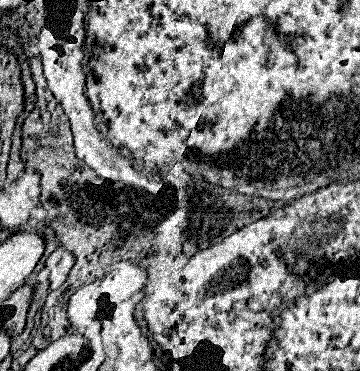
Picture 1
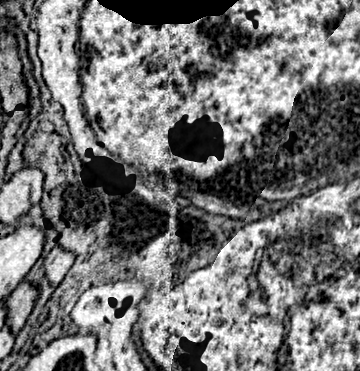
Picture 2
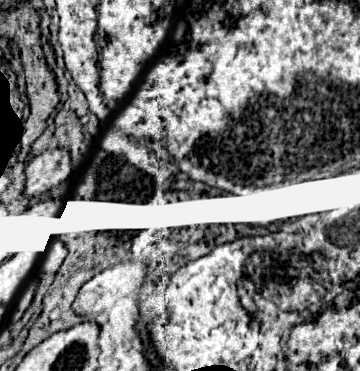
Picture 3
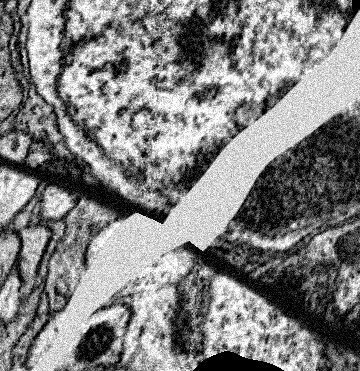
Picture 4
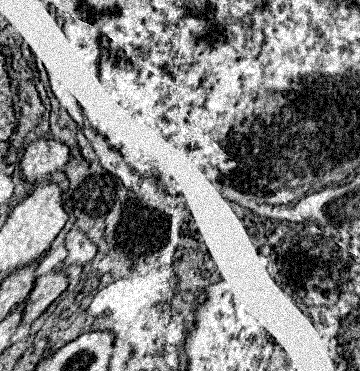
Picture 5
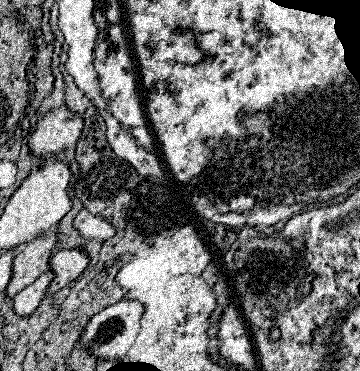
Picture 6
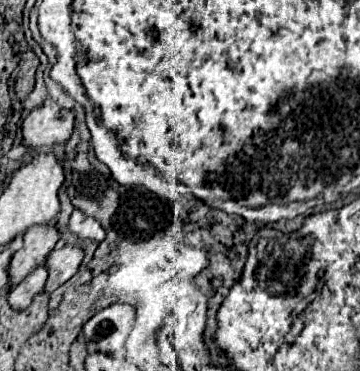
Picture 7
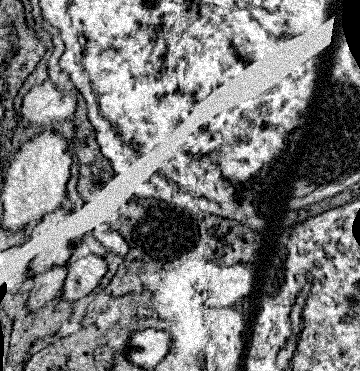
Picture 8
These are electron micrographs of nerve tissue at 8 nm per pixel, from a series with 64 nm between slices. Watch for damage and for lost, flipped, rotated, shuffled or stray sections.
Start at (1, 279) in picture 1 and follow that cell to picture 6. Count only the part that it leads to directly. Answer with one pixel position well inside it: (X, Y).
(38, 205)

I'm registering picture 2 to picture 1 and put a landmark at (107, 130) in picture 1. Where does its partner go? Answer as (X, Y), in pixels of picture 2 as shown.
(105, 134)

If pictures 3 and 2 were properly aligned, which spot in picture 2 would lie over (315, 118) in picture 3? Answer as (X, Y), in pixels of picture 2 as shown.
(332, 118)

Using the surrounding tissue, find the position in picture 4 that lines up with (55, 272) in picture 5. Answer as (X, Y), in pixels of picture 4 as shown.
(41, 220)

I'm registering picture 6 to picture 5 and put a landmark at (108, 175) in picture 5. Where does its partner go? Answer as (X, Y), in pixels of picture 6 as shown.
(119, 158)

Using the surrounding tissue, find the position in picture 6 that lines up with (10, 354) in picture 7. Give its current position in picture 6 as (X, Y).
(17, 351)

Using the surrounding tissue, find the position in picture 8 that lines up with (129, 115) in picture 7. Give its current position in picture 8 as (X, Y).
(137, 112)

